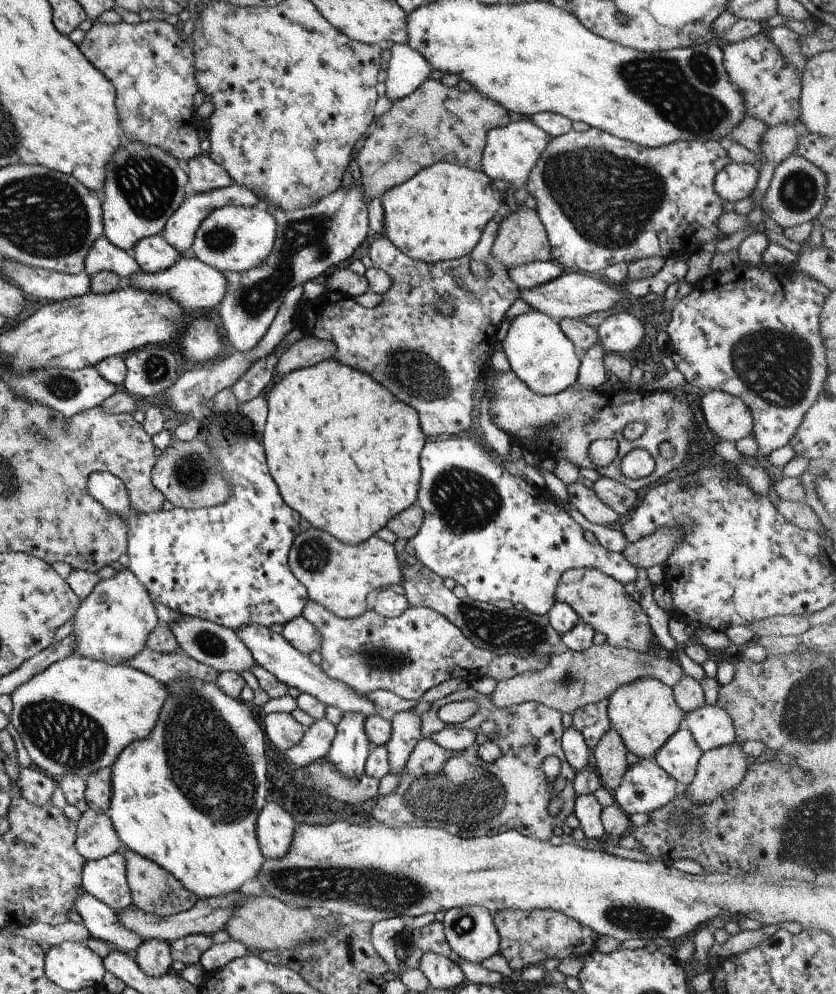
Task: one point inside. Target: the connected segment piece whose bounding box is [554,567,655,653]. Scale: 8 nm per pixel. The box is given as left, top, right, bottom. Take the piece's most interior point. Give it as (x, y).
(599, 600)

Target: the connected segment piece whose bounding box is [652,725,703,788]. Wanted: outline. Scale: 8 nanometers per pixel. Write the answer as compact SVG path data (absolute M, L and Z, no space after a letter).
M681 725L657 749L652 760L683 788L693 780L702 753L689 729Z

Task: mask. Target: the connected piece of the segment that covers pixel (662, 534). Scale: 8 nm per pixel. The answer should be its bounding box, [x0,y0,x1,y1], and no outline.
[622,529,682,570]

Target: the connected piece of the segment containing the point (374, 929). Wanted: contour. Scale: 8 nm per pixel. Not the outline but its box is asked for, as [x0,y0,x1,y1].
[370,917,405,973]

